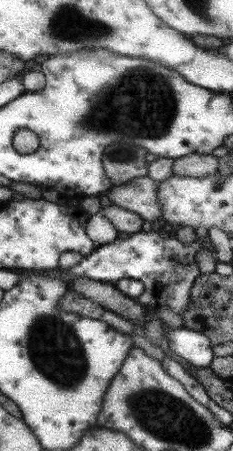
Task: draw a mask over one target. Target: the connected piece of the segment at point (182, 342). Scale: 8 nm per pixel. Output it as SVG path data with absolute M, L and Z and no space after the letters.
M182 326L177 329L170 327L166 335L171 352L188 361L190 366L205 368L215 360L211 340L206 334Z

